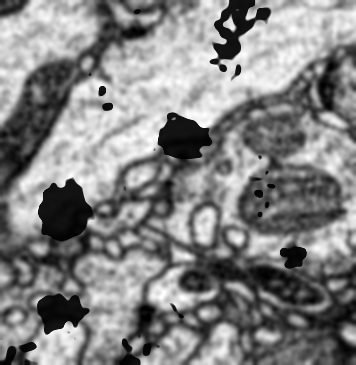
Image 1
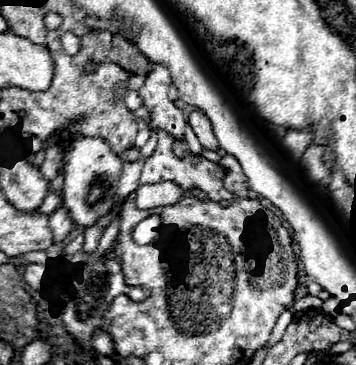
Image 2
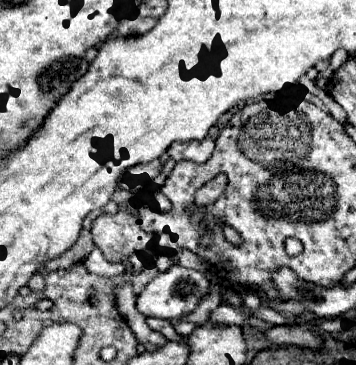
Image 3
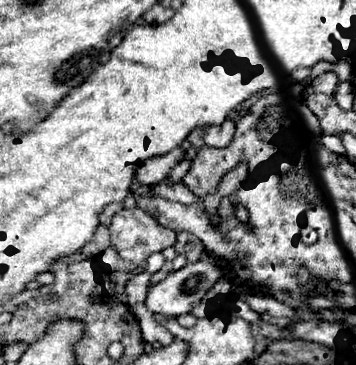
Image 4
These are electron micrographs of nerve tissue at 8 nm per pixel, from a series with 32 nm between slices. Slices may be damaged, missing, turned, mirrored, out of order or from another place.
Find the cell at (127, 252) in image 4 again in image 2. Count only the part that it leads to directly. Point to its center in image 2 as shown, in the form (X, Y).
(164, 113)

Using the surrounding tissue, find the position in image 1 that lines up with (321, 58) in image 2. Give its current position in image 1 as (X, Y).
(51, 9)

